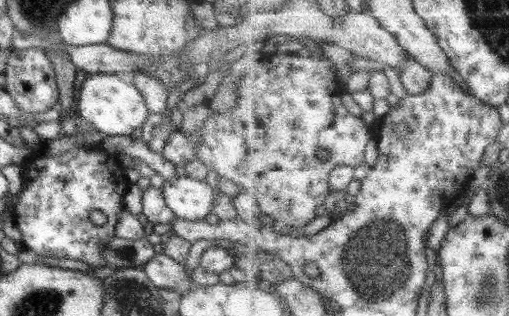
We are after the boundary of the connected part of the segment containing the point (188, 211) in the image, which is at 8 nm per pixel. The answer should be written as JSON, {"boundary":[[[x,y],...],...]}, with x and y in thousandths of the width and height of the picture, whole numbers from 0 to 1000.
{"boundary":[[[346,557],[326,566],[314,601],[324,649],[348,693],[391,699],[415,671],[417,598],[399,570]]]}

